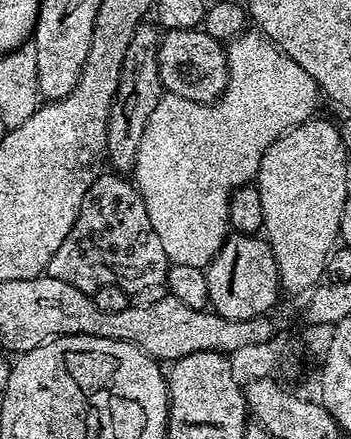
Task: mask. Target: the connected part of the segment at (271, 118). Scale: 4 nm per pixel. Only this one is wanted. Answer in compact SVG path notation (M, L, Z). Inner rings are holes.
M257 31L242 33L229 42L225 46L225 50L230 74L228 75L226 90L222 92L222 96L217 101L211 101L209 105L205 105L204 103L196 103L192 99L184 99L175 93L163 92L160 103L156 103L152 115L148 115L148 127L144 127L144 136L140 139L136 163L132 170L133 180L148 207L148 219L152 219L152 227L155 229L160 243L164 243L164 255L176 265L205 269L210 264L216 251L220 251L220 247L225 243L228 236L231 195L234 194L235 189L251 184L257 178L260 159L264 155L264 151L268 151L268 147L272 147L272 143L276 143L276 139L280 139L289 129L295 129L298 125L304 124L305 121L309 121L315 116L314 108L318 105L318 97L320 98L318 84L312 79L312 75L308 75L308 71L304 71L304 67L300 67L300 63L296 63L286 52L273 45L264 33Z

